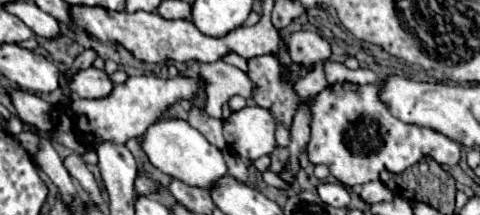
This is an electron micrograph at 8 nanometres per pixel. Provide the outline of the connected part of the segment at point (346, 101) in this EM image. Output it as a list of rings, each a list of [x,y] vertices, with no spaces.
[[[342,82],[342,84],[334,84],[328,86],[326,90],[322,90],[312,104],[312,136],[308,142],[308,160],[312,164],[326,164],[330,168],[330,174],[342,182],[344,186],[362,186],[366,182],[372,180],[380,180],[380,172],[388,170],[388,172],[404,172],[406,168],[414,166],[416,162],[420,162],[424,156],[432,156],[432,160],[436,160],[438,164],[446,164],[446,166],[454,166],[460,160],[460,152],[462,146],[450,138],[446,138],[444,134],[432,130],[432,128],[424,128],[418,124],[406,124],[402,120],[398,120],[396,116],[392,116],[392,112],[388,110],[388,106],[380,100],[380,88],[372,86],[372,84],[352,84],[352,82]]]

